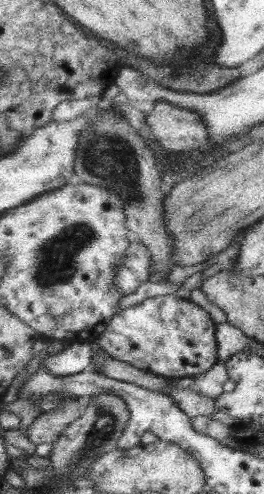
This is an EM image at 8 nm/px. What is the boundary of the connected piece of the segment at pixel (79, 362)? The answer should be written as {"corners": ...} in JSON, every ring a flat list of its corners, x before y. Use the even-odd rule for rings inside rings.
{"corners":[[92,340,71,342,67,349,53,354,45,362,47,369,56,376,70,376,90,369,93,364,94,349]]}

